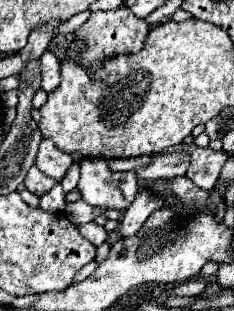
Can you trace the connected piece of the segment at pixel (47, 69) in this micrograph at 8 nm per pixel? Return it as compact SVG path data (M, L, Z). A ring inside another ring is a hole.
M45 51L41 55L41 73L43 73L43 91L51 93L61 85L61 71L59 71L59 59L55 57L55 53Z

